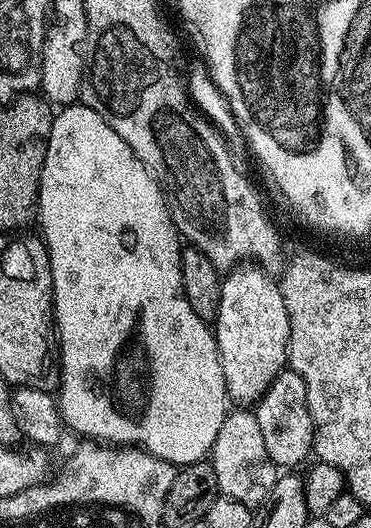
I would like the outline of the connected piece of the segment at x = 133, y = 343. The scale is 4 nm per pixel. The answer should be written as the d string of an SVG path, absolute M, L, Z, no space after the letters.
M82 104L63 106L53 116L50 139L46 147L46 159L40 176L40 204L38 206L39 236L48 249L50 271L52 272L52 316L58 346L60 383L58 386L58 408L65 426L84 439L107 443L113 447L135 447L145 449L150 455L168 461L177 467L192 465L209 456L214 439L218 439L218 427L222 427L224 416L230 412L230 398L226 391L226 379L222 375L222 363L218 355L218 343L213 326L194 315L190 299L186 299L182 287L180 251L182 238L176 231L176 224L164 202L160 184L146 171L146 167L134 155L134 151L90 107Z

